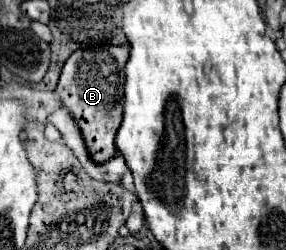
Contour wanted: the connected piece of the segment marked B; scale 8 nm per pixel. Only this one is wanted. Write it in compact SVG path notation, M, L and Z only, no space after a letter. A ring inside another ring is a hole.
M107 46L107 48L95 48L95 50L77 50L69 56L69 60L63 66L59 84L57 84L57 96L61 98L63 106L75 116L79 130L83 132L83 140L87 144L87 152L91 160L97 164L103 164L111 160L111 156L117 152L115 148L115 134L123 122L123 74L121 68L125 68L129 56L129 46Z

